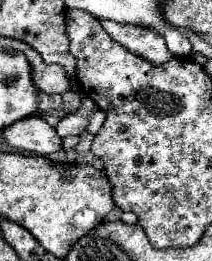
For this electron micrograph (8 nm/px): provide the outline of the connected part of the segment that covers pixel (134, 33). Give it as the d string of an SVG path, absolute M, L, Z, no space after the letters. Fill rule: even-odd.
M101 21L101 25L113 37L113 41L155 65L161 65L173 57L163 37L155 33L155 29L143 29L141 25L119 25L117 21Z

